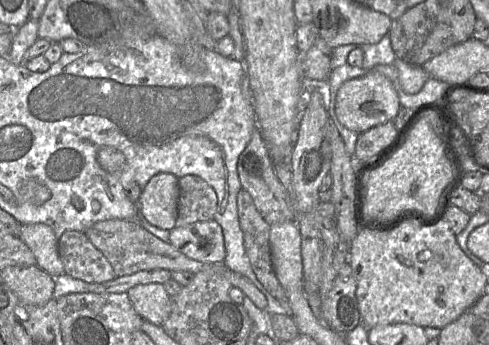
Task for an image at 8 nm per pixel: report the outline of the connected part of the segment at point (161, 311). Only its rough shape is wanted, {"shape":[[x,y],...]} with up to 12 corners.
{"shape":[[164,284],[132,287],[136,312],[162,327],[171,310]]}

